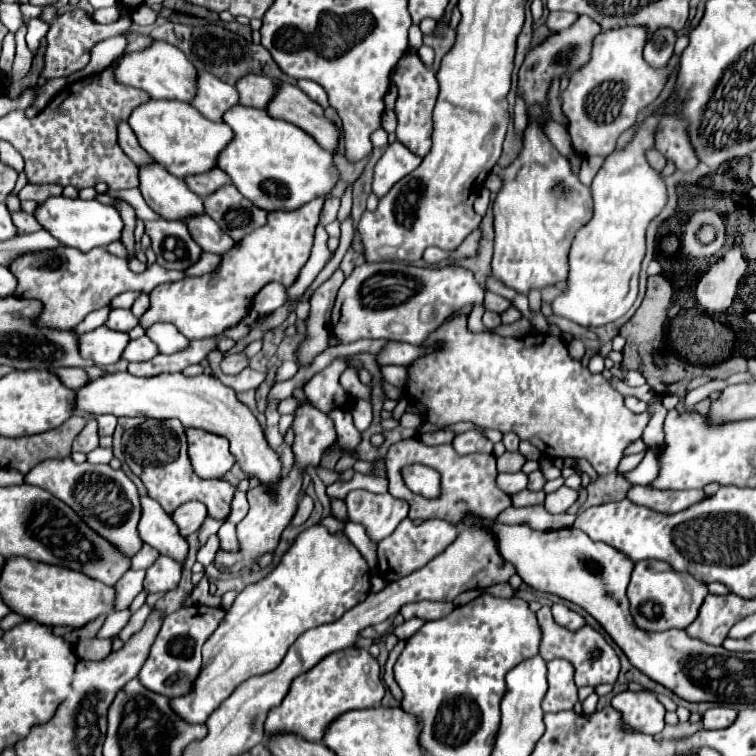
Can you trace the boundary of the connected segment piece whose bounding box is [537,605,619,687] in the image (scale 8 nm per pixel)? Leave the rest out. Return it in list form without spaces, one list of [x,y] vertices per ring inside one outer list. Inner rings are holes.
[[[545,605],[537,611],[537,619],[539,619],[539,625],[541,625],[541,631],[543,631],[543,641],[541,641],[541,657],[545,661],[551,661],[551,659],[567,659],[571,661],[571,665],[575,667],[575,681],[577,681],[577,687],[583,687],[583,685],[601,685],[601,683],[615,683],[617,681],[617,675],[619,675],[619,657],[617,653],[613,651],[613,647],[605,641],[605,637],[595,631],[593,627],[585,625],[577,631],[569,631],[561,625],[557,625],[551,617],[551,609]]]

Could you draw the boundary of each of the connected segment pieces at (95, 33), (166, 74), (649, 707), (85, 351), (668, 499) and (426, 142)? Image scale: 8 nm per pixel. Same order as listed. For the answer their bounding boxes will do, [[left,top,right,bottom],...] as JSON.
[[41,7,133,79],[113,41,195,101],[611,691,665,735],[79,325,129,365],[629,485,705,513],[391,51,439,157]]

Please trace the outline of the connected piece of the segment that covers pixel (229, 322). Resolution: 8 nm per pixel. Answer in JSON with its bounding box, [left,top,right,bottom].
[141,199,323,341]

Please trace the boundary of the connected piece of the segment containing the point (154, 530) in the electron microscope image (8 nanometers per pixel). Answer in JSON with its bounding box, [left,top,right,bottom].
[137,495,187,563]

